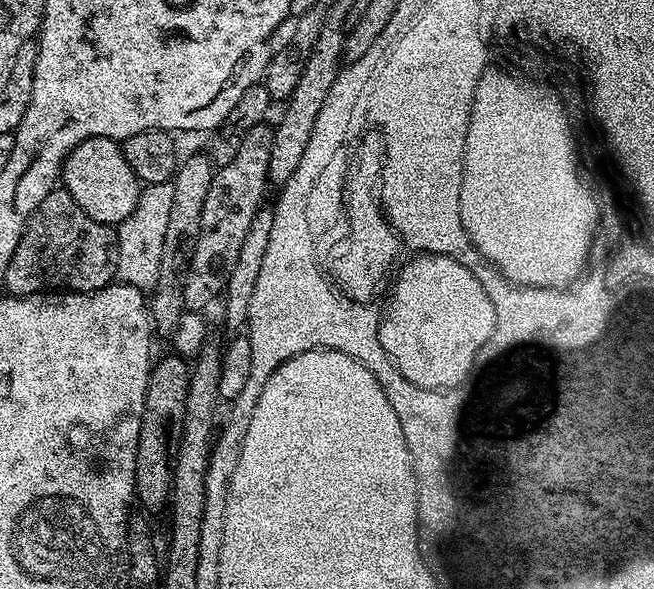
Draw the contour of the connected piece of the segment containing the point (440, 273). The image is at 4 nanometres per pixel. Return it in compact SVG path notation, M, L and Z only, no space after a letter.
M437 253L420 254L415 258L413 264L401 270L396 281L391 281L392 297L384 312L379 313L382 350L388 352L396 369L414 386L433 390L457 388L473 375L476 358L485 351L496 327L492 300L482 284L474 279L473 269L462 262Z

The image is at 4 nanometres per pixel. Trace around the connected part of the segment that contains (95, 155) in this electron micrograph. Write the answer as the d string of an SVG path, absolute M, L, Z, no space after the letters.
M95 136L74 146L74 150L64 159L62 165L62 186L72 195L74 202L78 202L78 206L82 206L82 210L86 210L90 218L94 218L94 222L102 222L109 226L122 224L124 219L134 213L142 191L142 183L135 176L123 147L105 136Z

